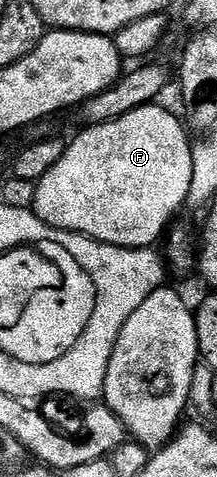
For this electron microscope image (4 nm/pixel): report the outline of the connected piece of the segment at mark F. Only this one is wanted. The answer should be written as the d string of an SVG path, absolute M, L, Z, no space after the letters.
M150 102L142 106L142 108L136 108L127 114L123 114L117 120L112 120L106 124L82 127L80 129L81 133L73 141L70 139L66 143L63 158L59 158L59 162L55 162L55 166L51 166L51 170L47 170L47 174L43 174L43 178L36 181L37 189L33 199L32 212L42 222L51 225L53 228L58 228L64 232L75 232L79 236L90 236L92 240L98 240L101 244L114 244L120 248L153 248L156 245L156 240L161 235L161 239L166 235L167 229L170 227L168 224L172 222L173 215L186 207L188 191L192 182L192 154L194 147L191 141L189 142L190 133L187 131L186 125L178 117L177 121L167 109L156 108L157 106L156 103Z

